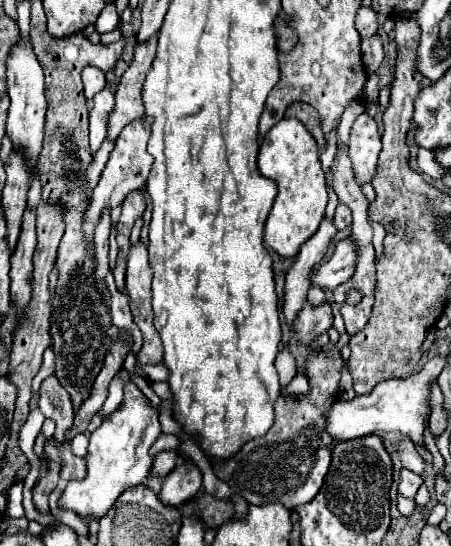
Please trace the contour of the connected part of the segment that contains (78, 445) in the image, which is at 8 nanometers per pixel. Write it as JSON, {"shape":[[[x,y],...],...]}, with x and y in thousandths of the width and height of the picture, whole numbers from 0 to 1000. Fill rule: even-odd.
{"shape":[[[180,793],[180,797],[171,797],[171,800],[157,808],[157,826],[162,826],[171,837],[188,837],[193,815],[197,815],[197,804]]]}

